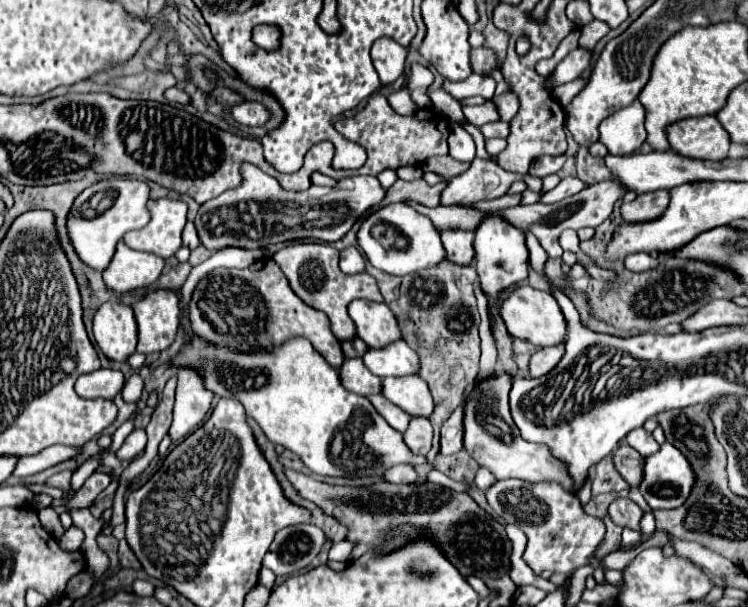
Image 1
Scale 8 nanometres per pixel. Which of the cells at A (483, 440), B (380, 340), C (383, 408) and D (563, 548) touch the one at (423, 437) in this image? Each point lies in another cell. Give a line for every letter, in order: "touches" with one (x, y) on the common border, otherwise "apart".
A: apart
B: apart
C: touches (408, 425)
D: apart

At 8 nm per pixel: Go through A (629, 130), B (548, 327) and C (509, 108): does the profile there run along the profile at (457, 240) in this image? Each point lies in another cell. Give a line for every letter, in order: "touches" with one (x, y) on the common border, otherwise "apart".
A: apart
B: apart
C: apart

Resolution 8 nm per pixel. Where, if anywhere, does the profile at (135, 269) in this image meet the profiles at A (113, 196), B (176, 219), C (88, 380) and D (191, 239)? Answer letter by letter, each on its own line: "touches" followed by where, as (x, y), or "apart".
A: touches (112, 256)
B: touches (142, 250)
C: apart
D: apart

